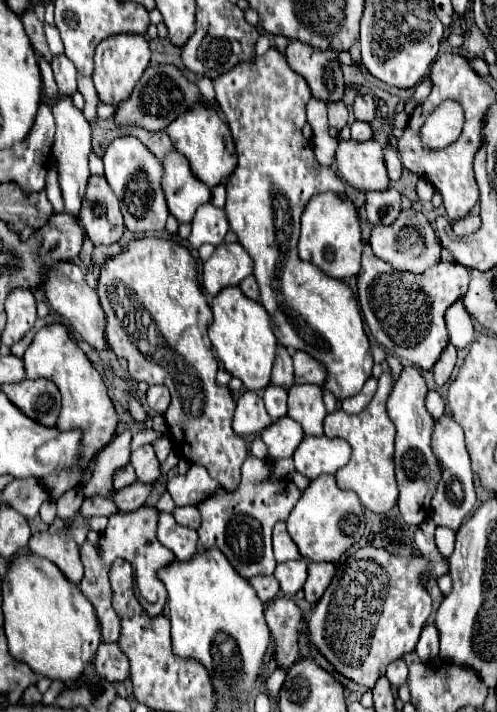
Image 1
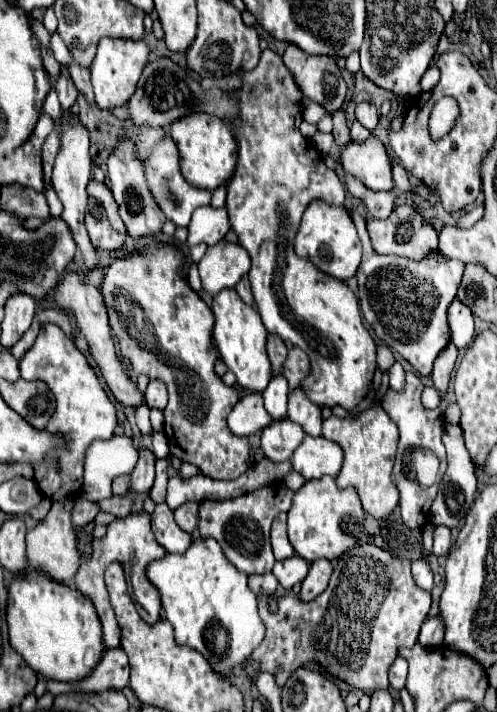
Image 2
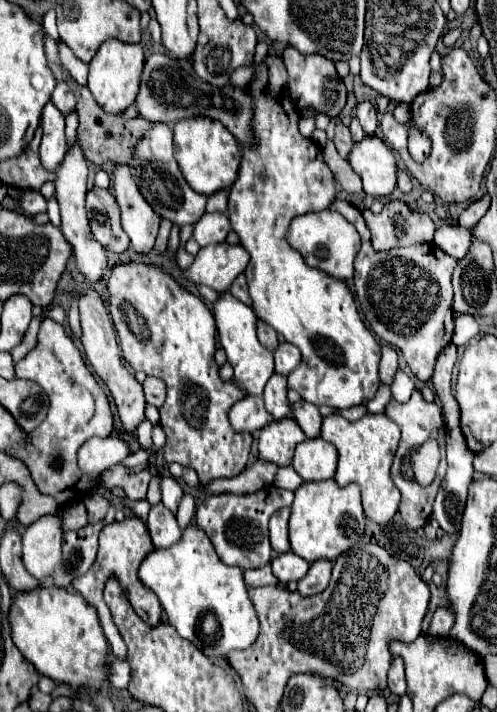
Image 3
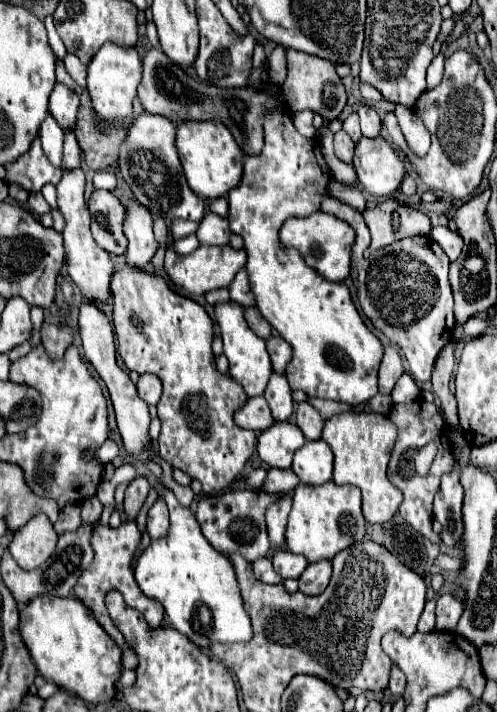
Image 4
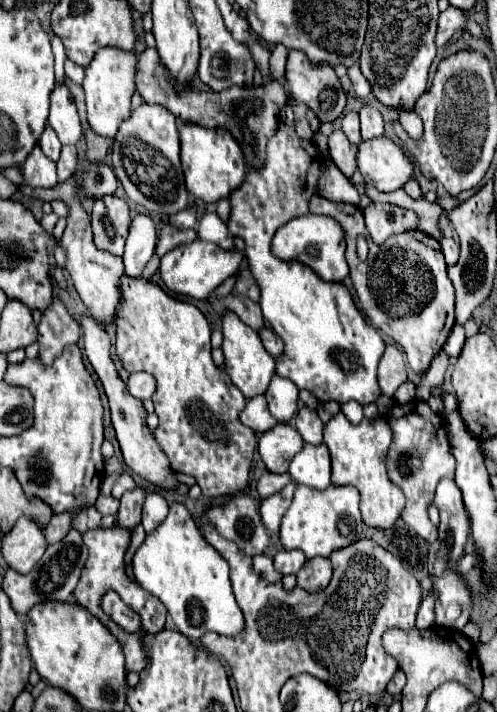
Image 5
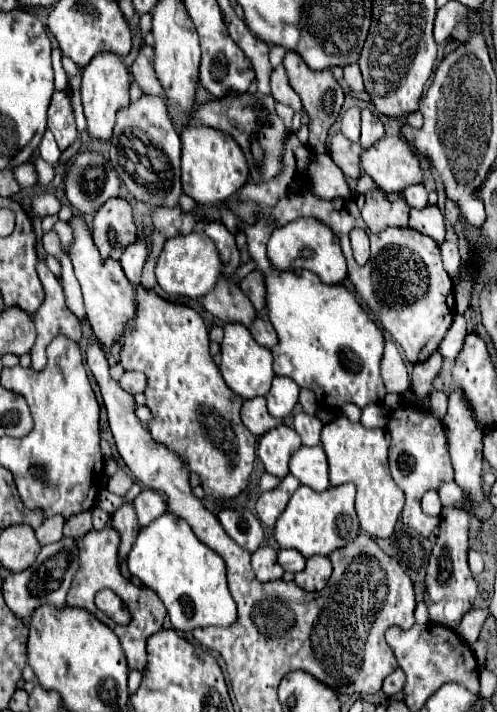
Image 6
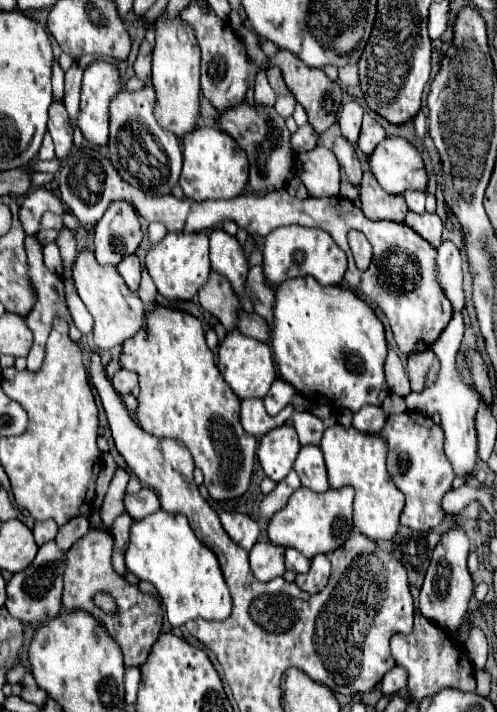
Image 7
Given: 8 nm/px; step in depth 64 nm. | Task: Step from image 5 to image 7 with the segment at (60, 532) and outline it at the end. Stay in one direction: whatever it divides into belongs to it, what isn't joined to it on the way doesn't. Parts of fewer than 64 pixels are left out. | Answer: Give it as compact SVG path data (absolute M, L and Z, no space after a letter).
M42 520L42 522L36 522L36 526L34 526L34 540L38 546L54 540L56 534L58 534L58 526L54 520Z

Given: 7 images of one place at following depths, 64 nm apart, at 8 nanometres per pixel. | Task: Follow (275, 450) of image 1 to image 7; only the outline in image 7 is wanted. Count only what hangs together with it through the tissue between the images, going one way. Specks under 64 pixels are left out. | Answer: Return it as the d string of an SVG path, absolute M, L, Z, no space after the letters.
M278 426L270 430L258 444L258 460L268 478L280 482L292 470L300 442L292 426Z

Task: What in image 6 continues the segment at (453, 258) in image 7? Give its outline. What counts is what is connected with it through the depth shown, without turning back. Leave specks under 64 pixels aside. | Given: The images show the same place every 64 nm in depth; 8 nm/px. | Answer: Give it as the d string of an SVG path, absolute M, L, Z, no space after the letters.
M444 242L440 246L442 250L442 262L444 262L444 270L448 272L450 278L456 278L456 274L460 272L460 258L458 258L458 248L454 242Z

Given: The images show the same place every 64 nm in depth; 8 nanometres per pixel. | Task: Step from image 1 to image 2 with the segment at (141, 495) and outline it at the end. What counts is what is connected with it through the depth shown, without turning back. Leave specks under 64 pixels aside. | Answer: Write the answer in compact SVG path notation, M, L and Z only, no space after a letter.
M126 494L124 498L120 496L112 496L108 500L98 500L98 506L102 512L108 512L112 516L128 516L130 514L130 508L132 508L132 502L134 502L134 494Z

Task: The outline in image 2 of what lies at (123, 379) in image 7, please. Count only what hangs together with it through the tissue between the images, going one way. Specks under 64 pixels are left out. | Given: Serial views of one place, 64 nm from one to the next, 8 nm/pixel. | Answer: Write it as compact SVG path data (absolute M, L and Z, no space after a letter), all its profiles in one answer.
M150 380L150 382L148 382L148 388L146 388L146 404L148 404L150 408L164 410L164 408L166 408L166 402L168 402L168 392L166 392L164 382L160 382L160 380Z

